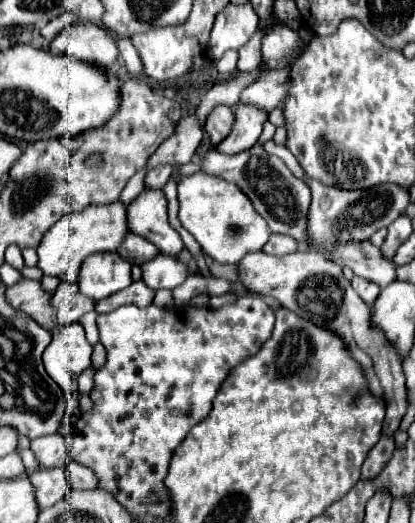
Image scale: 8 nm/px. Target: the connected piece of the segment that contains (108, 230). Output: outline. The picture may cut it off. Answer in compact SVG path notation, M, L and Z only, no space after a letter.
M115 200L111 204L89 204L81 212L65 214L47 230L37 248L37 266L43 270L43 274L59 276L65 282L77 282L81 262L95 252L115 252L127 232L127 206L121 200Z

